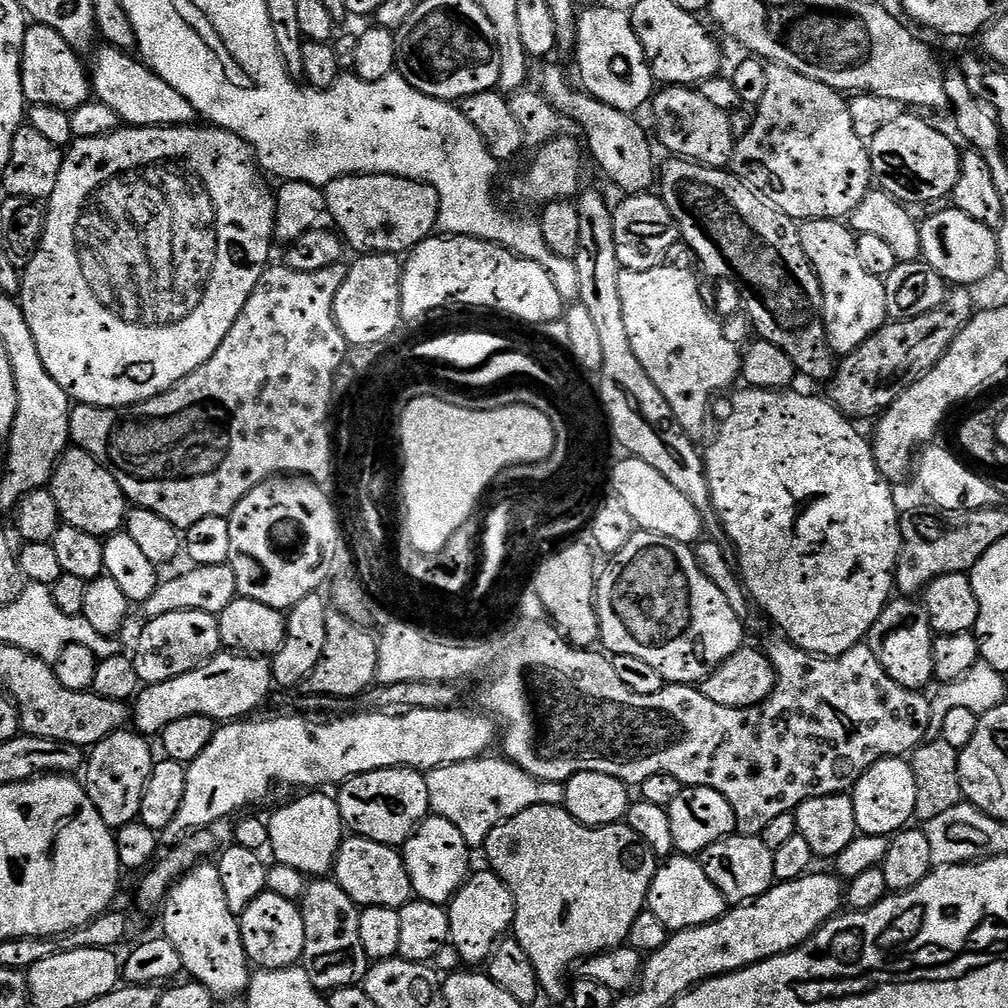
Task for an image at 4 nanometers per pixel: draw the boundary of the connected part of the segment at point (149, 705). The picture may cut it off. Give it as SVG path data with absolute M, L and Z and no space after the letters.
M224 650L201 668L190 670L190 674L178 674L178 678L147 685L131 705L130 720L135 731L148 738L163 732L170 722L178 722L178 718L205 716L217 722L236 722L255 713L252 711L273 688L272 665L267 659Z

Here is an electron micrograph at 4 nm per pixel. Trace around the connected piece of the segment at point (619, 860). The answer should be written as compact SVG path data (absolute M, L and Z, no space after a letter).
M554 804L530 806L530 810L522 810L522 814L514 814L514 818L494 826L494 830L490 830L490 834L484 839L482 855L488 859L487 867L496 872L498 878L502 878L502 882L510 890L510 894L514 894L514 902L516 903L514 938L522 946L522 950L526 950L530 962L534 962L534 970L538 974L541 993L545 997L549 996L552 1000L561 999L560 1001L563 1001L566 996L564 979L567 978L572 963L574 963L574 968L577 962L583 962L590 956L597 956L599 952L608 952L612 948L621 947L627 941L630 926L634 926L634 918L638 918L638 914L645 911L650 882L654 878L658 867L658 857L647 848L642 838L638 838L638 834L634 834L634 830L628 828L627 823L621 822L610 826L602 826L601 828L588 828L584 824L578 823L562 806Z

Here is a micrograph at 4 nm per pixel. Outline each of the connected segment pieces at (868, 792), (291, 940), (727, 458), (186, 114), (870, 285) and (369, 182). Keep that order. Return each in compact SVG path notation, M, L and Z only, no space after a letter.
M904 758L880 760L874 766L870 766L866 774L862 774L862 778L850 795L854 802L857 829L866 836L891 837L909 827L910 821L916 814L918 786L914 782L911 763Z
M264 891L238 917L244 949L249 961L257 969L269 972L297 967L303 961L306 946L306 926L297 901L281 898L278 894Z
M745 387L743 391L731 393L732 405L728 408L728 417L725 418L716 441L709 446L708 452L706 448L703 453L712 505L730 542L736 546L738 575L755 607L757 604L784 631L781 633L795 648L801 648L811 656L841 656L867 637L874 622L878 622L882 610L894 596L896 563L904 539L900 536L902 513L896 509L896 500L892 497L893 485L878 470L871 443L860 437L860 432L856 429L859 427L841 414L832 405L831 399L807 396L804 392L796 392L797 390L771 392L765 388Z
M102 48L95 53L96 61L90 64L92 90L95 99L110 106L125 125L133 128L174 128L191 125L197 119L194 106L143 60L122 48Z
M805 220L800 224L802 250L816 273L824 299L828 345L837 357L848 356L889 323L884 282L866 274L858 258L857 233L839 220Z
M360 172L356 176L334 178L334 182L323 185L323 190L324 207L330 220L332 216L333 222L331 223L341 224L341 226L336 225L341 229L348 228L346 244L349 249L364 248L360 250L371 250L373 253L382 255L407 254L433 235L442 220L438 190L434 190L432 184L425 184L422 180L411 180L405 176L391 176L390 174Z

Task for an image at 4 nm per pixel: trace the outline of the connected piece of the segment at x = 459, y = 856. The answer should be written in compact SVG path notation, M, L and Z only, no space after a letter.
M429 815L428 819L423 820L416 833L402 845L402 855L410 874L413 893L426 902L447 905L470 875L470 849L466 838L462 838L462 833L441 816Z

